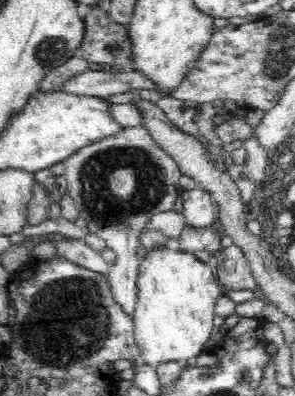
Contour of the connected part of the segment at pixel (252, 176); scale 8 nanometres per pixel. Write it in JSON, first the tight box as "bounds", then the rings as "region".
{"bounds":[223,134,268,182],"region":[[[254,134],[249,136],[249,140],[245,142],[231,142],[231,144],[223,144],[223,150],[226,155],[229,155],[235,149],[243,147],[246,152],[245,168],[242,172],[242,178],[248,182],[263,182],[265,179],[265,167],[268,165],[266,152],[258,143],[257,137]]]}

